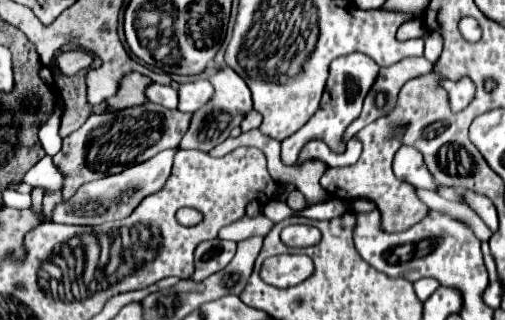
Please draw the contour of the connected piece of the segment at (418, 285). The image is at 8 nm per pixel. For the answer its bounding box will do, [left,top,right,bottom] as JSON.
[413,279,439,301]

